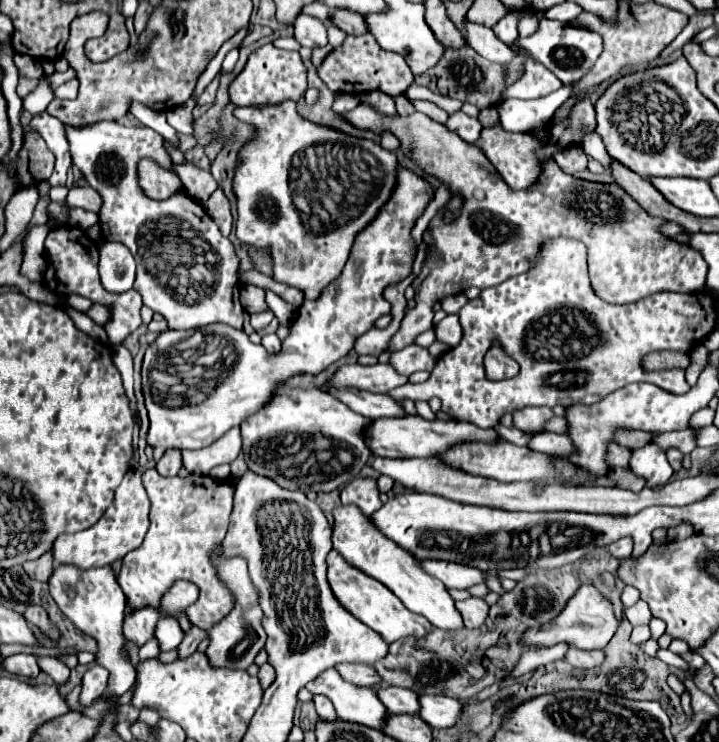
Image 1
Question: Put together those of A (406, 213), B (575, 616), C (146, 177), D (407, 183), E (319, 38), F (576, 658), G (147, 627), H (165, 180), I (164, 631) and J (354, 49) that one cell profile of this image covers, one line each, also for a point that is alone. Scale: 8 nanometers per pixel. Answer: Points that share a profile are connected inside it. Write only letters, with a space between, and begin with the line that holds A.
A D
B
C H
E
F
G
I
J

